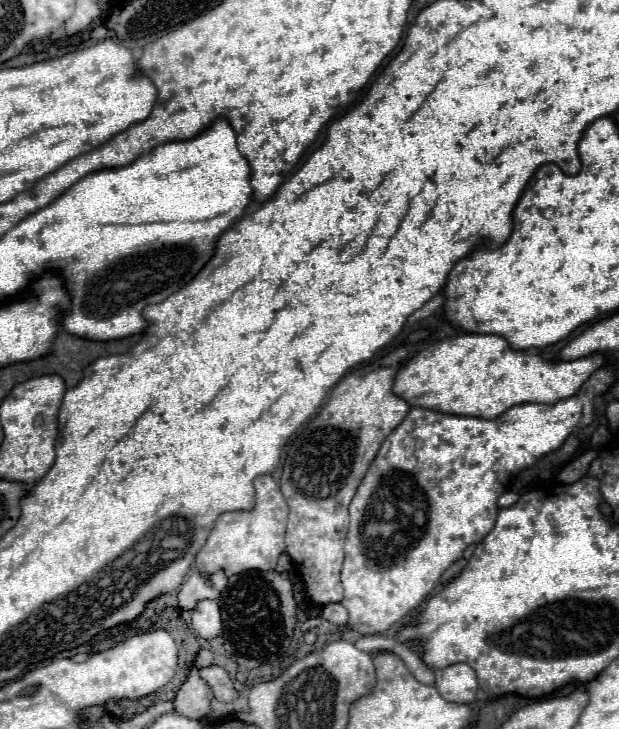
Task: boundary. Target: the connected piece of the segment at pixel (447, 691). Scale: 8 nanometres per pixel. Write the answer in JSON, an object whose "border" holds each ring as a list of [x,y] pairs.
{"border":[[[448,665],[442,671],[434,669],[438,693],[452,703],[472,703],[478,691],[476,673],[468,665]]]}

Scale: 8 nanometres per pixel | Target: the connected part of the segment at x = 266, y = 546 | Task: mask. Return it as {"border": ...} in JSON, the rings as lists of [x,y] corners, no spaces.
{"border":[[[272,475],[256,477],[254,489],[256,489],[254,509],[222,513],[216,519],[208,541],[196,555],[194,565],[202,575],[212,575],[216,571],[224,571],[230,577],[230,575],[250,571],[250,569],[258,569],[258,571],[276,569],[276,561],[284,553],[288,503],[280,491],[278,481]]]}

